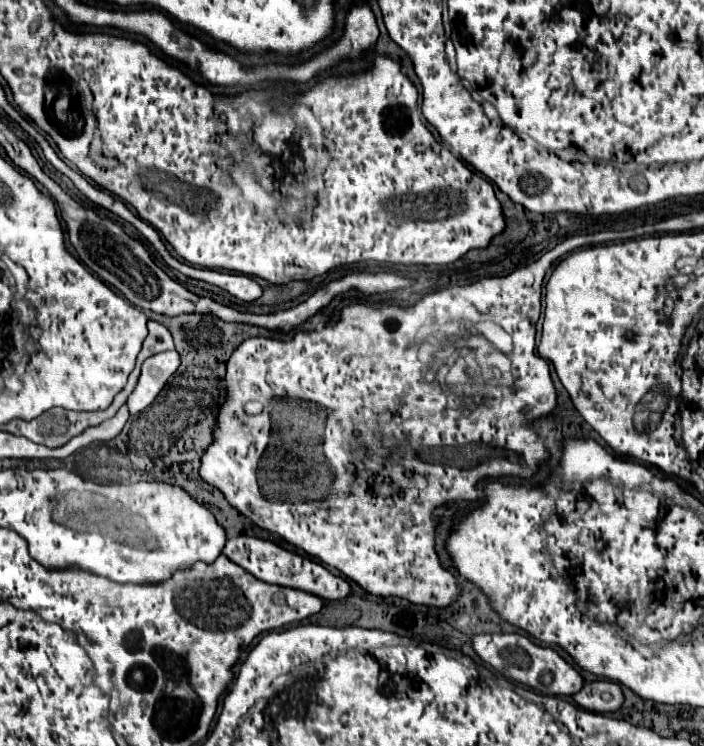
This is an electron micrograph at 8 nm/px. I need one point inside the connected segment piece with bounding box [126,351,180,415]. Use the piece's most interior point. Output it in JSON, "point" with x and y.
{"point":[156,371]}

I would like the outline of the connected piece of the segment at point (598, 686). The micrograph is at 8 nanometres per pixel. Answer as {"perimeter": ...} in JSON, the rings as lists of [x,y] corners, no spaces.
{"perimeter":[[[592,681],[586,683],[578,693],[574,693],[574,701],[594,713],[612,713],[620,709],[620,705],[624,703],[624,695],[618,683]]]}

